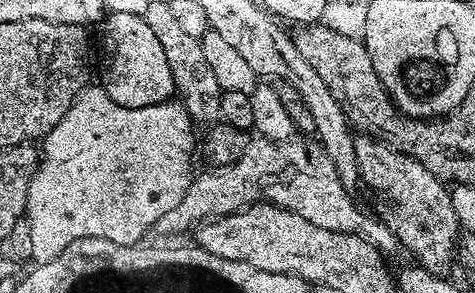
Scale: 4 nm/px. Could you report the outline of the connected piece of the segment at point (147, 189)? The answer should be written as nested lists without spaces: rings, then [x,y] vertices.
[[[87,87],[78,94],[78,98],[72,103],[72,107],[60,119],[60,123],[44,138],[44,156],[40,161],[40,168],[28,187],[28,203],[26,204],[25,220],[29,221],[32,229],[33,250],[32,258],[39,265],[50,265],[69,247],[73,241],[86,241],[91,237],[94,241],[108,241],[111,246],[116,244],[137,245],[143,239],[142,236],[153,230],[163,215],[168,215],[172,207],[184,199],[184,191],[188,191],[192,180],[190,173],[190,156],[196,153],[196,141],[194,145],[195,126],[186,114],[186,109],[180,103],[173,100],[164,101],[156,106],[142,107],[140,110],[129,110],[127,107],[117,106],[101,87]]]

